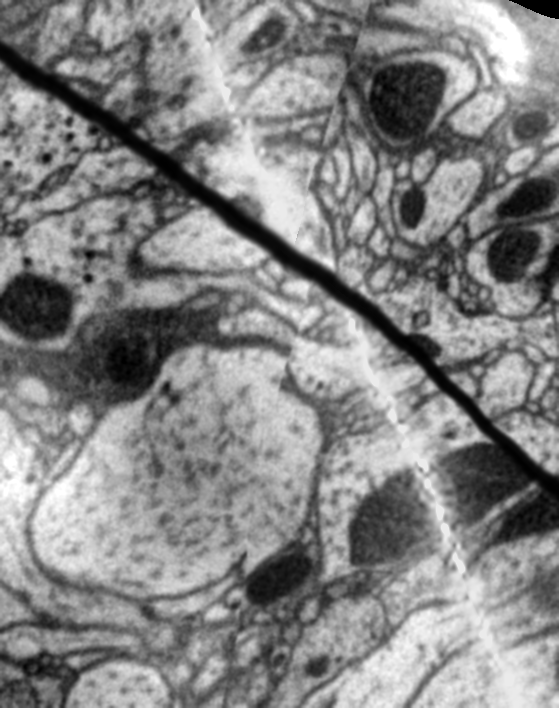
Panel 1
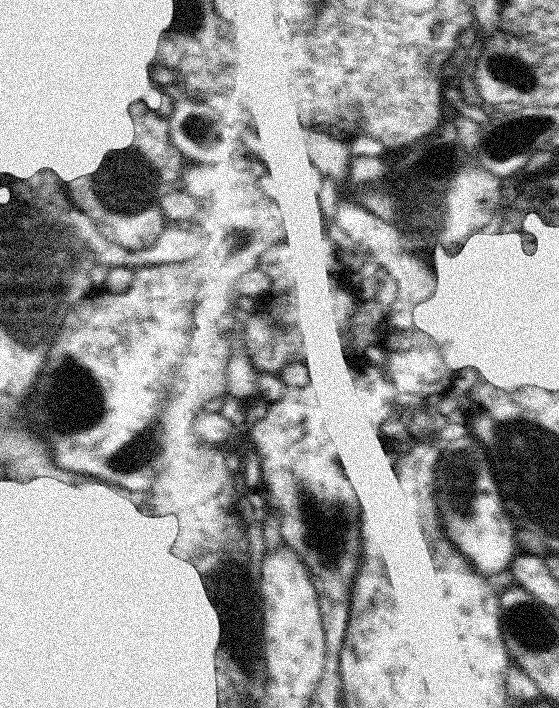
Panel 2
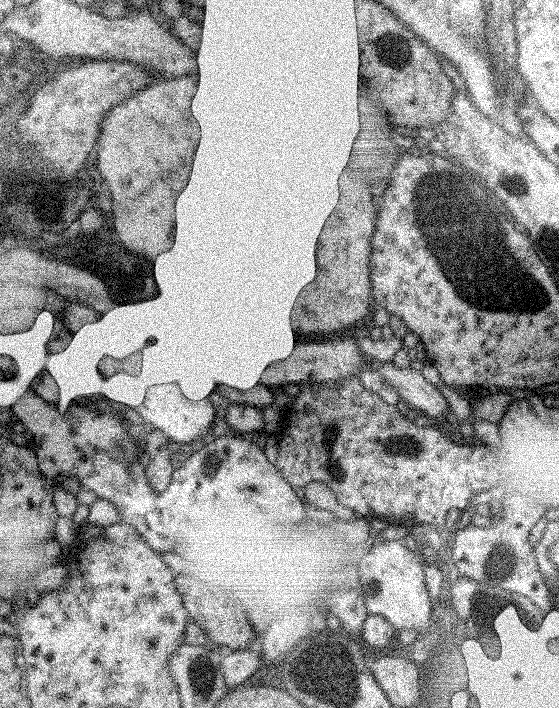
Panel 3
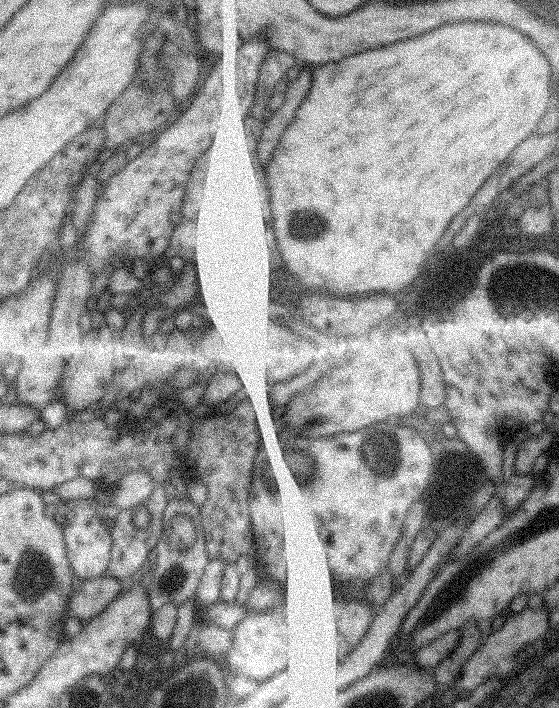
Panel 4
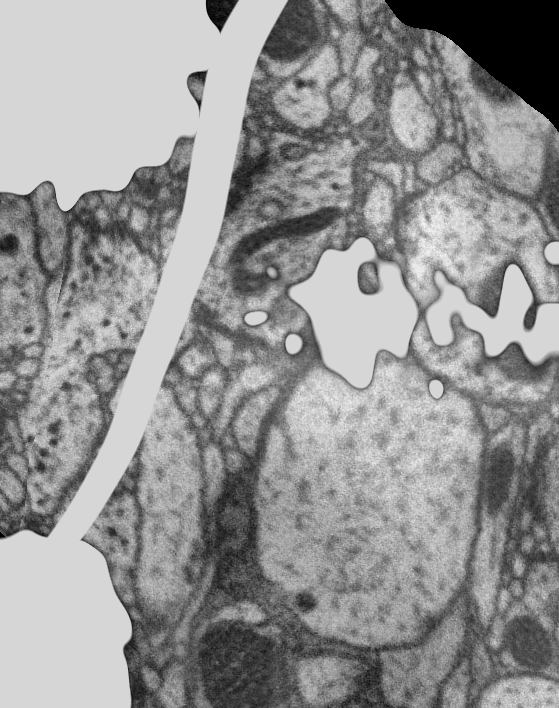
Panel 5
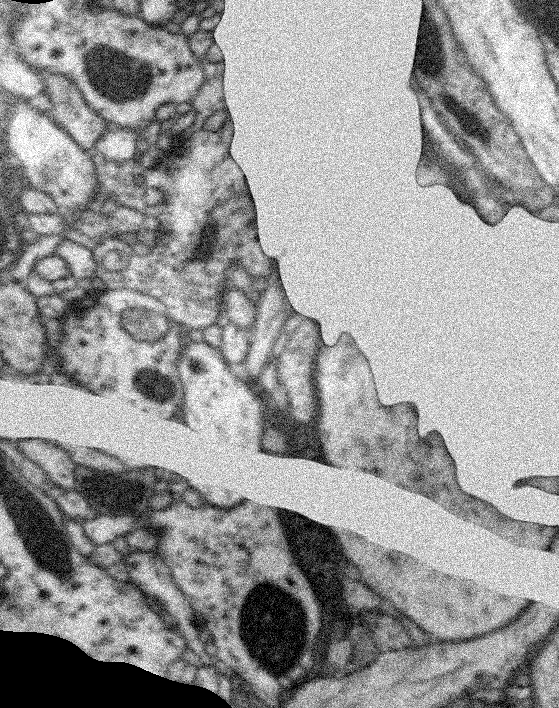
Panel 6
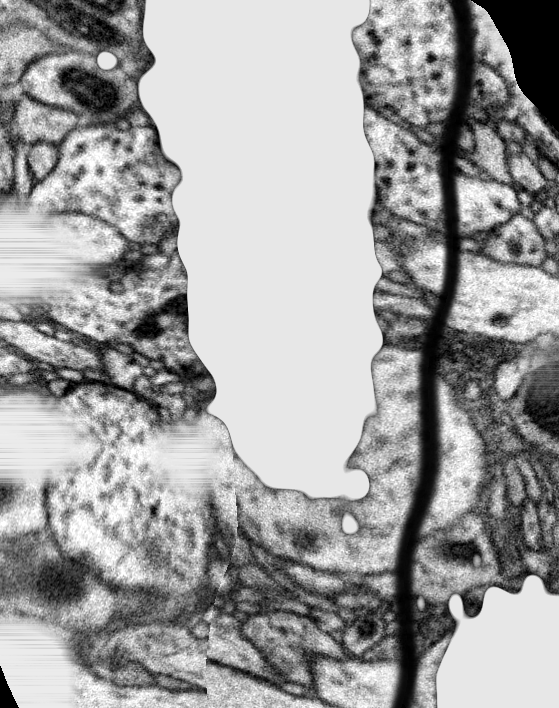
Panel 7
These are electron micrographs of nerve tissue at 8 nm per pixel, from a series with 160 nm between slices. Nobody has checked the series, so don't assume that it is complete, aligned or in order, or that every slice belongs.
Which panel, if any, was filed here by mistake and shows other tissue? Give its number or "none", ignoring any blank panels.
2

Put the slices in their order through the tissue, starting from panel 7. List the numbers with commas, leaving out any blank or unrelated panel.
7, 5, 3, 1, 6, 4

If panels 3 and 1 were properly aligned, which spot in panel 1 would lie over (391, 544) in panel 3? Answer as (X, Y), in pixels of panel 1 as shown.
(417, 257)

